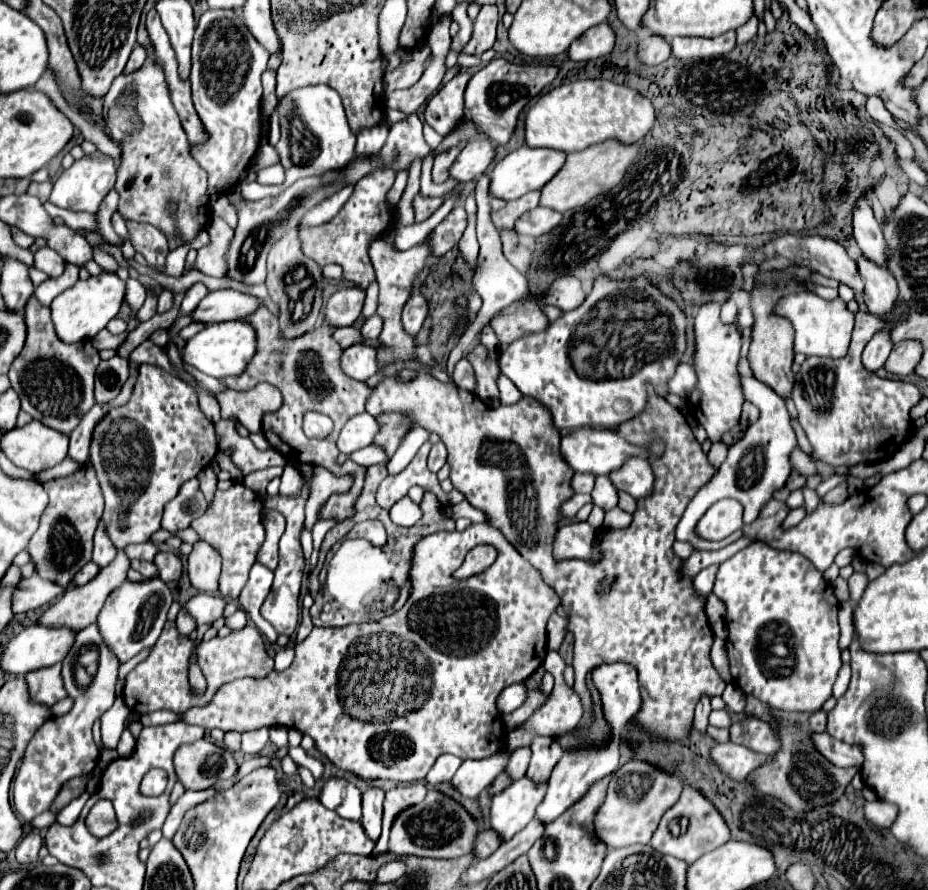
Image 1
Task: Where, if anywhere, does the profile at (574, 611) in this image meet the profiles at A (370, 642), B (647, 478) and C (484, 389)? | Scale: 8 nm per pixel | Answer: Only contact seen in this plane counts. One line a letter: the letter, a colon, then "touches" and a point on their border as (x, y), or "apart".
A: touches (528, 561)
B: touches (653, 483)
C: touches (478, 396)

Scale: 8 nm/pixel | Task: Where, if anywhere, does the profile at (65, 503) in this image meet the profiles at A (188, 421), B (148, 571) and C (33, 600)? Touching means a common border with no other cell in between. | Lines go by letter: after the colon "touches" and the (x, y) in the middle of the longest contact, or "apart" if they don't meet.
A: touches (101, 489)
B: apart
C: touches (50, 580)

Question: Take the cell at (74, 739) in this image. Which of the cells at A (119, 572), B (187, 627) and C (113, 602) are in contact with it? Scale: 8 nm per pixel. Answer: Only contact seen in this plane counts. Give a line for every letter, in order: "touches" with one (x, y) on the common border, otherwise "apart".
A: touches (85, 627)
B: apart
C: touches (107, 643)

